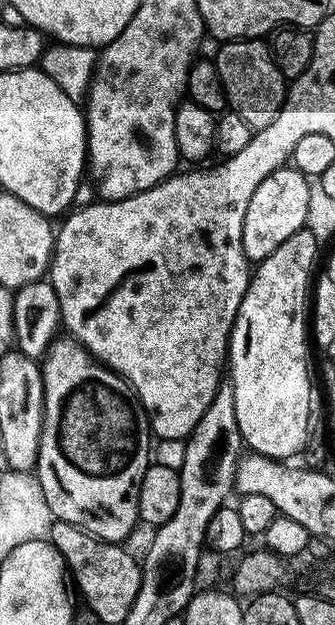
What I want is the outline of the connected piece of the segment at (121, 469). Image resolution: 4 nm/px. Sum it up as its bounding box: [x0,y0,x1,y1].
[34,336,150,543]

